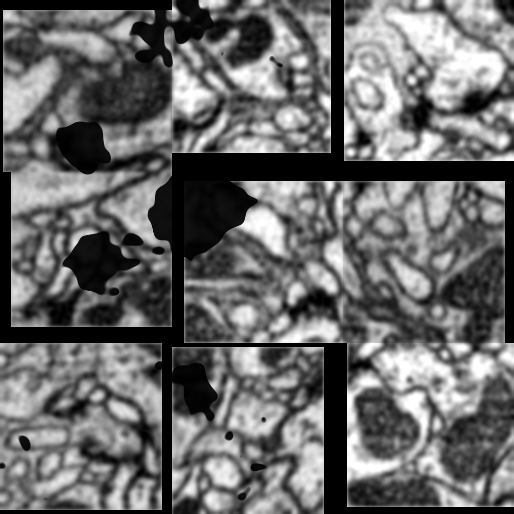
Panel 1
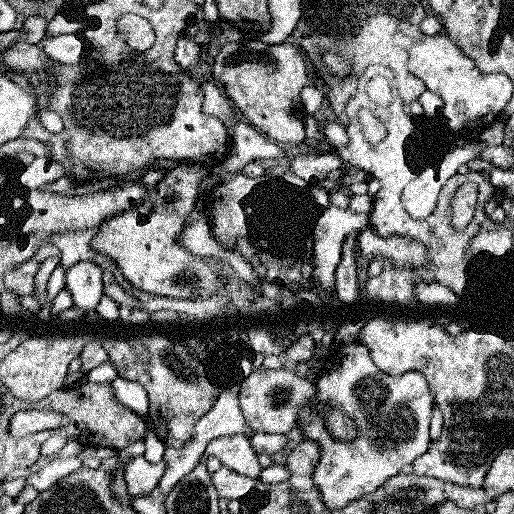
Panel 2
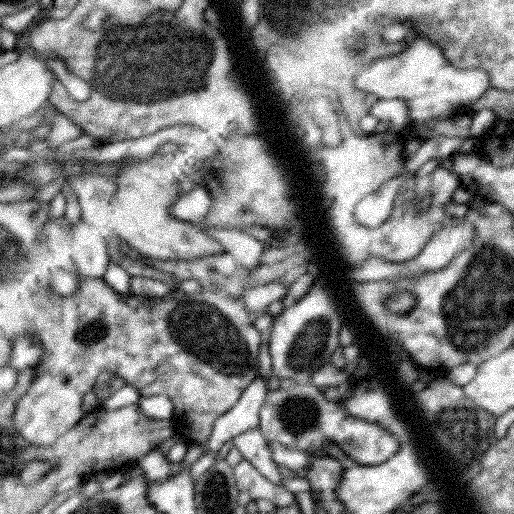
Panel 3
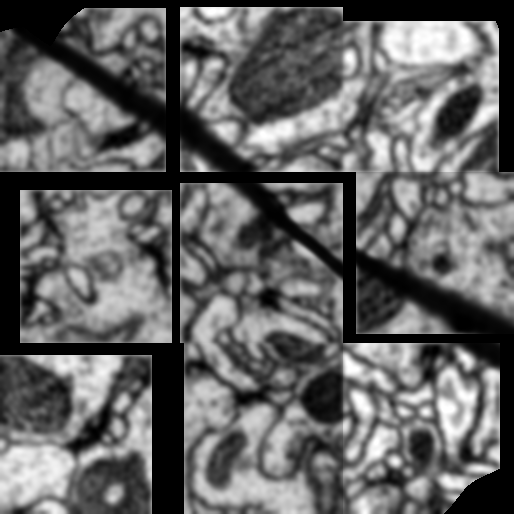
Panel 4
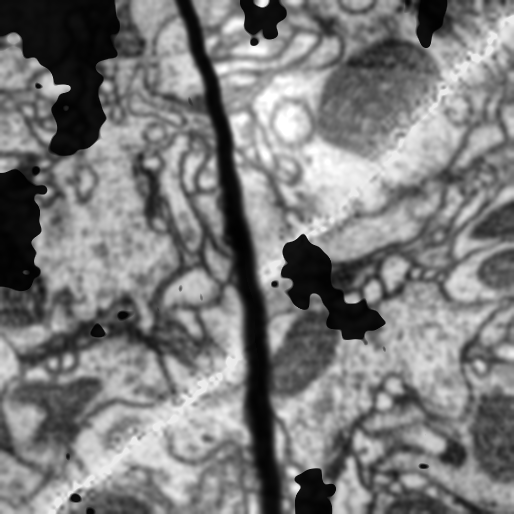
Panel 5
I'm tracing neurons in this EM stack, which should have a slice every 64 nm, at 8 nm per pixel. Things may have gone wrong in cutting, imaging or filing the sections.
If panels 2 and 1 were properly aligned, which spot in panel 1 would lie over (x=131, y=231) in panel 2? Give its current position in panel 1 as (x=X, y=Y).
(x=135, y=196)

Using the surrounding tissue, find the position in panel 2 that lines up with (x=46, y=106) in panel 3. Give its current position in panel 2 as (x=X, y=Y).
(x=20, y=139)

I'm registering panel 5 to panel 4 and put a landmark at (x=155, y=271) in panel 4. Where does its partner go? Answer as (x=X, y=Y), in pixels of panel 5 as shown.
(x=150, y=198)

